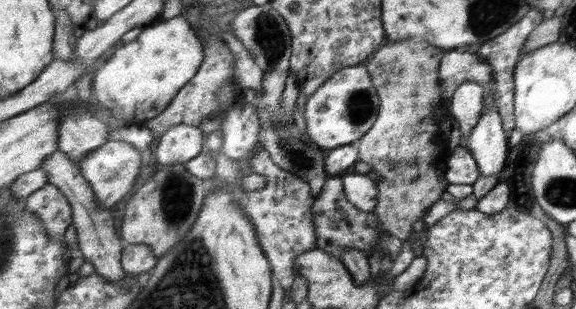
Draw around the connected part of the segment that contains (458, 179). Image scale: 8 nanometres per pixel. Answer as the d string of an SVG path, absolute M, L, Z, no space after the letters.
M459 145L449 158L444 176L449 184L473 186L480 173L468 149Z

